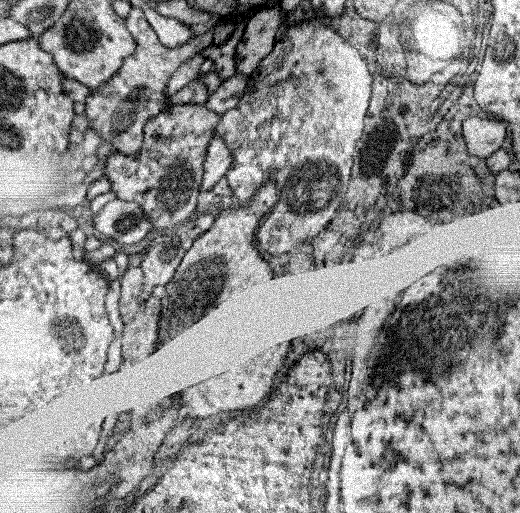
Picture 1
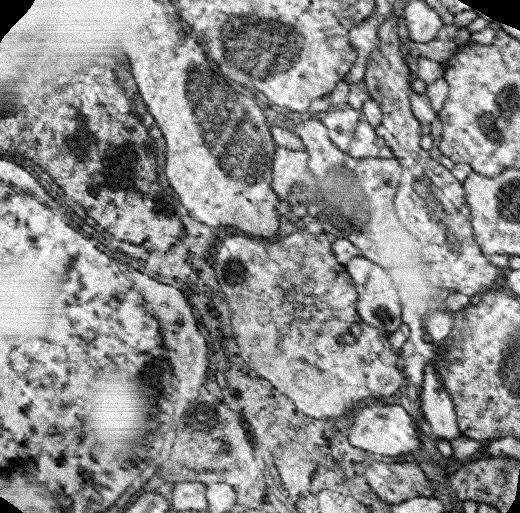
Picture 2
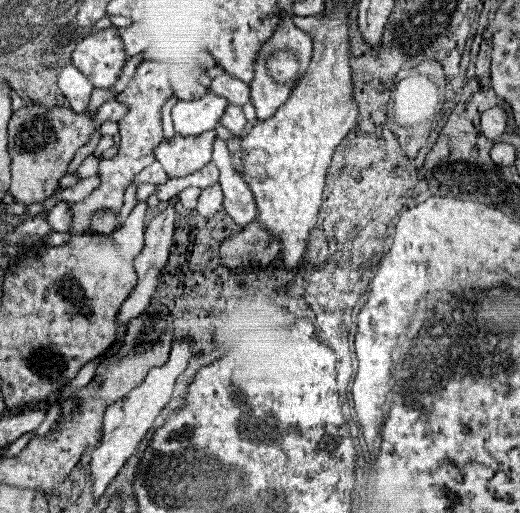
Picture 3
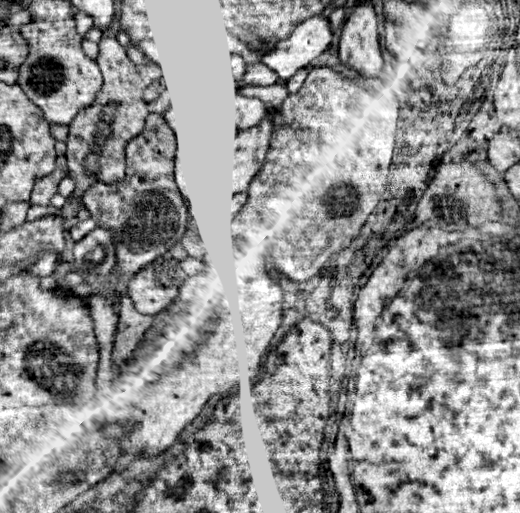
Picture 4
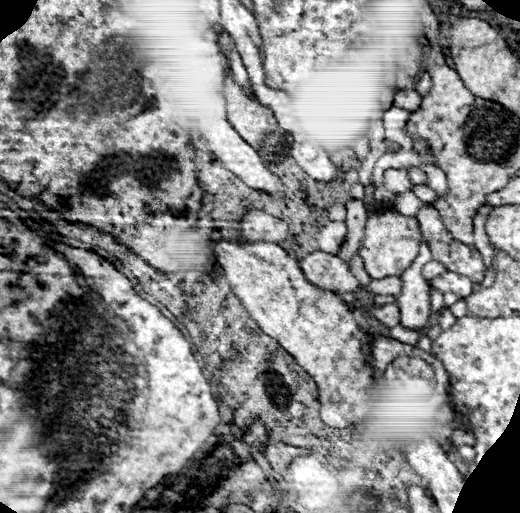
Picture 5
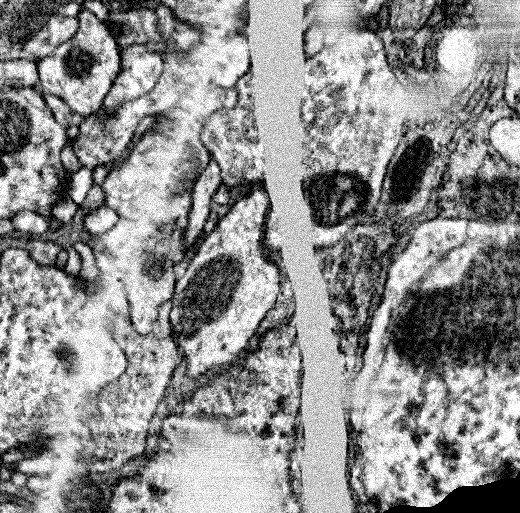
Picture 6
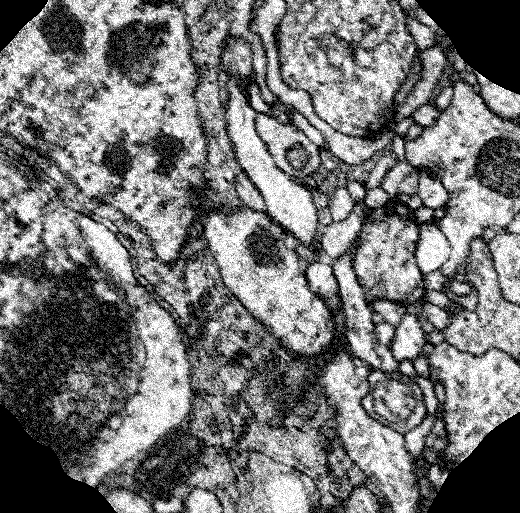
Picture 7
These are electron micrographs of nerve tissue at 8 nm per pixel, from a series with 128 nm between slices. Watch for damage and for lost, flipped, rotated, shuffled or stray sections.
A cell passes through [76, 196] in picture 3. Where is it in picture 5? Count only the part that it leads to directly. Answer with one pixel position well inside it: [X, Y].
[408, 100]

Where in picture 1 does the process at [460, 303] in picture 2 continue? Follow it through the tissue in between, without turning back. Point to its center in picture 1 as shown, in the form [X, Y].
[191, 67]

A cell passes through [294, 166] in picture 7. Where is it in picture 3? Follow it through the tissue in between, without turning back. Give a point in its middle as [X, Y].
[46, 462]

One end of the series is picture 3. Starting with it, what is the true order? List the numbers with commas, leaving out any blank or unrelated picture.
3, 5, 7, 6, 1, 4, 2

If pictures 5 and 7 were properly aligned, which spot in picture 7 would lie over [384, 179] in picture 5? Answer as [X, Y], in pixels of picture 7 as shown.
[393, 196]

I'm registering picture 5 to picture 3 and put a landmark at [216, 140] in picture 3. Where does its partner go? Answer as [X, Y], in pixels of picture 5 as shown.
[382, 283]

